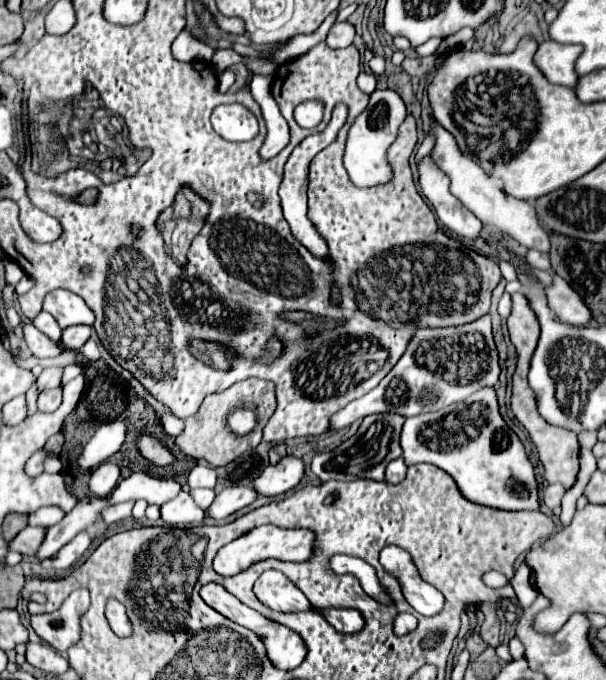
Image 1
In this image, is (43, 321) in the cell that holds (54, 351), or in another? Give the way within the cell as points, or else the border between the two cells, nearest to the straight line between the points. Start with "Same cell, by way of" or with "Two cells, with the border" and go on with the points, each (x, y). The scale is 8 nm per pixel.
Two cells, with the border (32, 321), (33, 324), (40, 331), (42, 331), (42, 333), (44, 333), (44, 335), (47, 335), (50, 339), (52, 339), (52, 341), (60, 343)

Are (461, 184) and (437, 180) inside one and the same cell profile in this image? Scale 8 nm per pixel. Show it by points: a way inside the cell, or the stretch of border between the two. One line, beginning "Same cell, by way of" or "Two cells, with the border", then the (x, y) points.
Two cells, with the border (431, 153), (440, 169), (445, 171), (446, 175), (450, 178), (450, 191), (452, 195), (455, 195), (455, 198), (458, 198), (478, 219), (481, 219)

